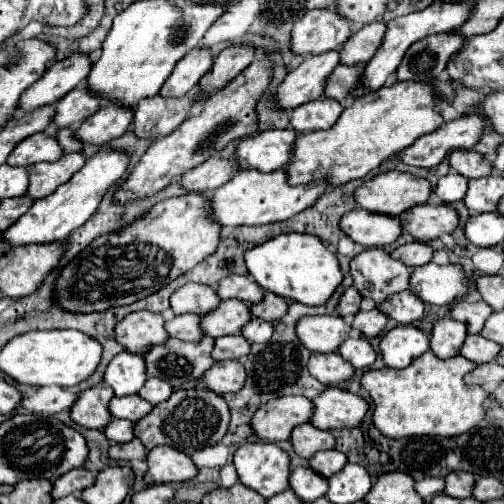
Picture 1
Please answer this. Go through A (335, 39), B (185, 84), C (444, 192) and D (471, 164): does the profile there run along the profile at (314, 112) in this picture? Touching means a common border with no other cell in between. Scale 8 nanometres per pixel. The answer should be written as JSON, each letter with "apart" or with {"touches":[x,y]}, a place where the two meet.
{"A":"apart","B":"apart","C":"apart","D":"apart"}

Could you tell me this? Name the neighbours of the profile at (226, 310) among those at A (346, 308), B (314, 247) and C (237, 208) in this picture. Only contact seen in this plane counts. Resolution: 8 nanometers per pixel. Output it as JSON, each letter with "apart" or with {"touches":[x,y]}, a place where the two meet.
{"A":"apart","B":"apart","C":"apart"}

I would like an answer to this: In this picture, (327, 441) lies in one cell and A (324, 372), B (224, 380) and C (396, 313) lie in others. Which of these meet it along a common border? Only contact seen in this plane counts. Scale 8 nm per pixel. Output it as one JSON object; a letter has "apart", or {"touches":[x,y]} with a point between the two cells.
{"A":"apart","B":"apart","C":"apart"}

